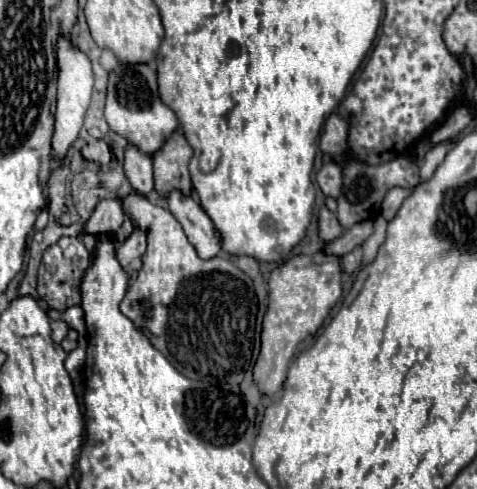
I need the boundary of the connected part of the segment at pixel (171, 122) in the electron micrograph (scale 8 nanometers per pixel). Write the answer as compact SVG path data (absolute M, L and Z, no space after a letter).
M119 64L119 68L109 74L105 120L113 132L121 134L129 144L149 156L159 152L179 126L175 112L165 106L157 94L157 78L149 64L133 64L127 68L125 64Z

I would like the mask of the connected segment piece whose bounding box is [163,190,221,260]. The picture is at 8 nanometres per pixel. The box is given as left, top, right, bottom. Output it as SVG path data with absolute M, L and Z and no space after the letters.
M173 190L163 204L183 226L201 260L211 260L221 254L221 234L193 196L183 196L179 190Z

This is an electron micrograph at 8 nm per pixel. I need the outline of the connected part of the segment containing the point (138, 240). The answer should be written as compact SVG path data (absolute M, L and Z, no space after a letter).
M135 228L131 236L127 236L123 242L117 244L117 258L131 276L141 268L145 250L147 250L147 232L143 228Z

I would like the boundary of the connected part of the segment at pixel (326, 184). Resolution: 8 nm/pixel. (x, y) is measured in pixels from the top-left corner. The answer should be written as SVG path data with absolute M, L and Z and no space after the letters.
M325 164L317 176L315 176L321 192L325 196L331 196L331 198L337 198L341 194L341 184L343 184L343 174L341 174L341 168L337 164Z

